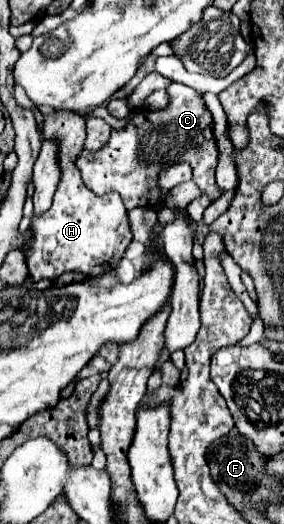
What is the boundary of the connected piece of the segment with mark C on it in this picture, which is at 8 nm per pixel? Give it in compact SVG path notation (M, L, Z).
M172 82L168 86L168 94L170 104L166 110L134 112L134 118L124 130L112 130L110 142L102 150L82 150L78 154L76 166L88 190L92 190L94 194L104 194L110 190L118 192L124 200L126 210L132 210L136 206L150 206L154 198L156 204L160 204L160 188L154 182L154 178L158 178L160 170L168 168L170 164L188 162L194 168L194 182L202 192L210 196L210 200L216 200L222 194L214 180L216 144L210 132L212 118L208 114L204 100L198 98L196 90L178 82Z

